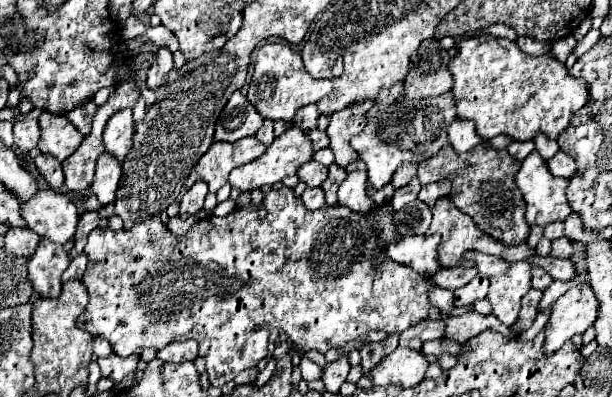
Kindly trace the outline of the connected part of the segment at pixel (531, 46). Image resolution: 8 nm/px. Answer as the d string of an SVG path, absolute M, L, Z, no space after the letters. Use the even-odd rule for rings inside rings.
M517 37L515 43L527 53L527 55L543 55L543 53L549 53L551 45L549 43L539 43L531 37Z

